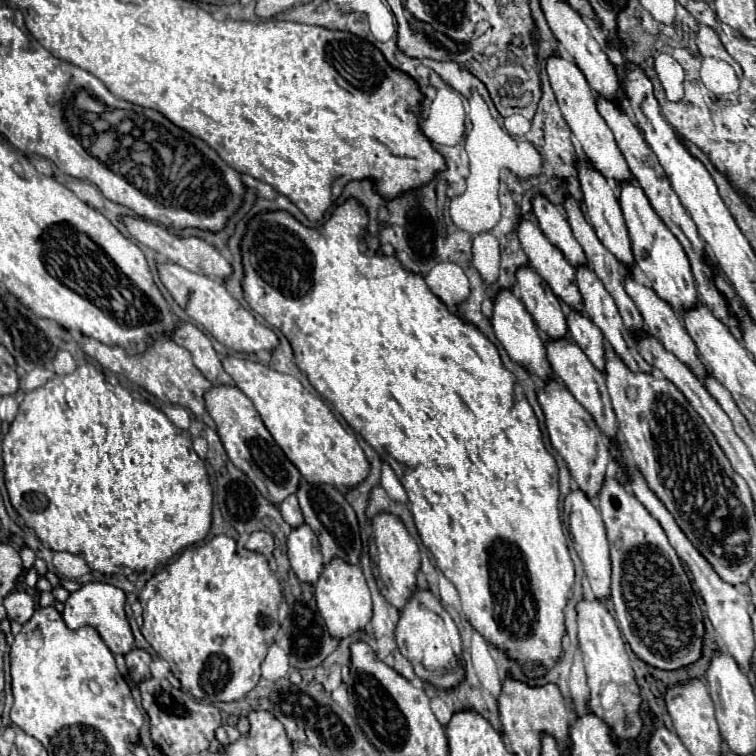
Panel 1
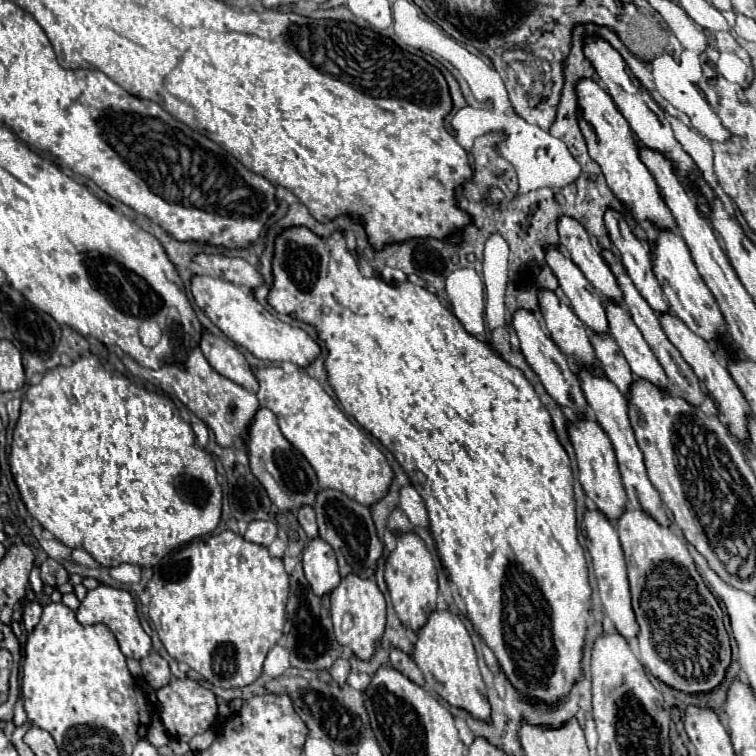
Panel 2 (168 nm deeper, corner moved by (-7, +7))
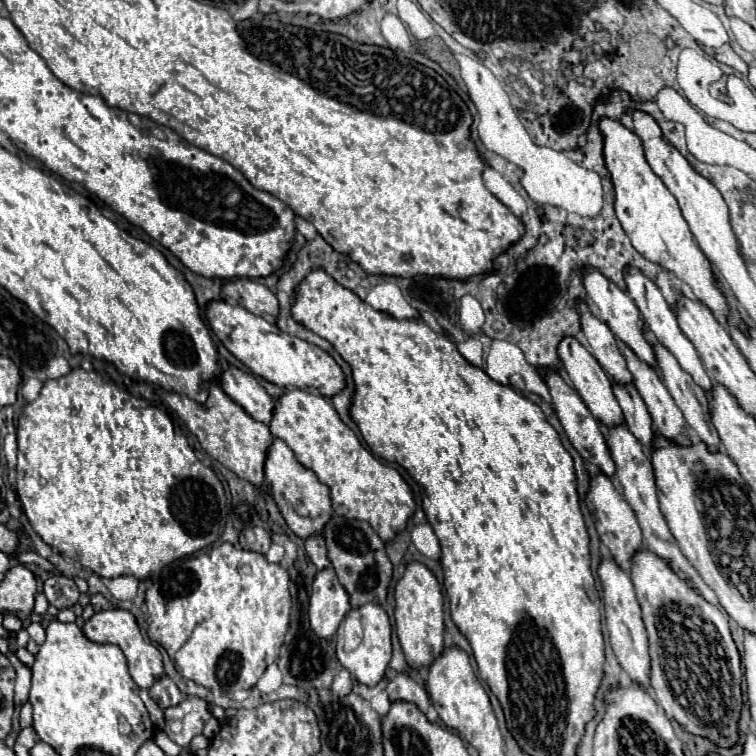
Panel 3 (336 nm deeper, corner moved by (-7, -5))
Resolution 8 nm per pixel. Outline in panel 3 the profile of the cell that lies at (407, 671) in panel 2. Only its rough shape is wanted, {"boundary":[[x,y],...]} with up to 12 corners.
{"boundary":[[396,674],[386,688],[390,700],[414,702],[422,712],[430,700],[408,674]]}

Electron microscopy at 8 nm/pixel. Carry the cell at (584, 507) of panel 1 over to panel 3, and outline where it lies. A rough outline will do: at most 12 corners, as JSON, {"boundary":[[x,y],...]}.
{"boundary":[[602,556],[606,628],[620,666],[648,688],[648,636],[632,580]]}

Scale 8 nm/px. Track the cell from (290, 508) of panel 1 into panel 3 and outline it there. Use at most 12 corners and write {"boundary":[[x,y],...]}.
{"boundary":[[322,536],[304,540],[306,552],[318,570],[330,566]]}

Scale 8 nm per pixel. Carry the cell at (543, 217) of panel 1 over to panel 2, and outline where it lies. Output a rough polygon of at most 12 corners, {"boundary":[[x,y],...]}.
{"boundary":[[560,218],[560,246],[588,282],[614,304],[622,304],[606,260],[588,232]]}

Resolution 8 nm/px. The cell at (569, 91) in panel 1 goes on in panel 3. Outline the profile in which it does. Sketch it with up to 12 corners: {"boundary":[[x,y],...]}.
{"boundary":[[602,116],[614,210],[632,246],[722,324],[712,264],[640,138]]}

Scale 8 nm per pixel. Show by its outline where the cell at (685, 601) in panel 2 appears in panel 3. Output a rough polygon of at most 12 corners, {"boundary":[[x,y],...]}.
{"boundary":[[658,554],[630,578],[650,686],[688,732],[734,746],[728,618]]}

